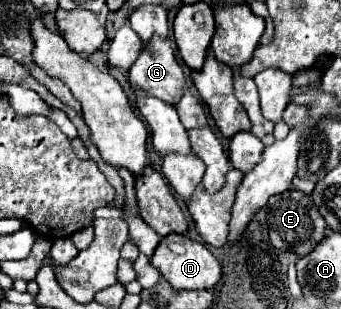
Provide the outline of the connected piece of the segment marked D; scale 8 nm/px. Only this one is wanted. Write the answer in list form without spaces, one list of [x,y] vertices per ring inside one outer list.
[[[169,233],[161,239],[161,245],[157,245],[155,253],[151,255],[151,265],[155,265],[155,269],[175,289],[211,289],[221,279],[221,265],[213,257],[213,253],[205,245],[177,233]]]

